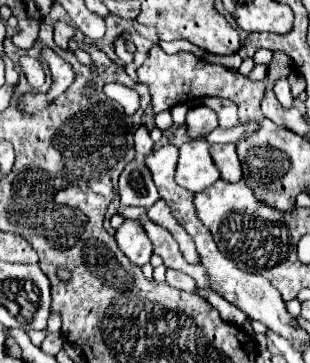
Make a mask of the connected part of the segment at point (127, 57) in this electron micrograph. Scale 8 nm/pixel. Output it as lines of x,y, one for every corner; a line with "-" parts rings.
123,33
115,42
115,52
117,56
126,64
130,64
134,60
134,55
126,49
124,42
128,36
128,33

